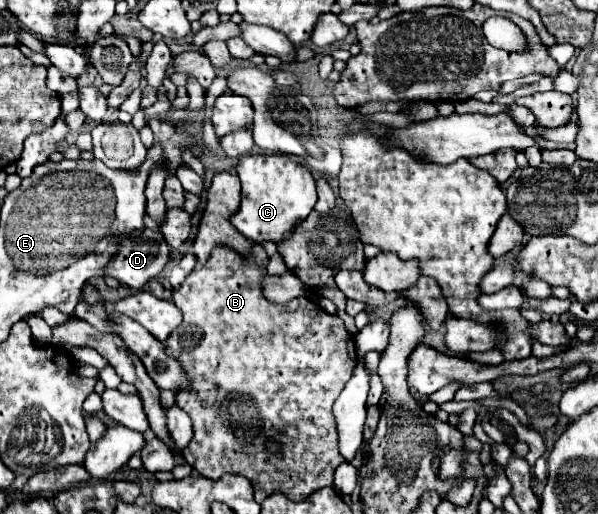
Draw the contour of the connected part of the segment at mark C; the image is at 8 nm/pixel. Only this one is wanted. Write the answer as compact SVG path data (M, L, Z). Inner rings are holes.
M243 156L237 162L237 174L241 180L241 204L229 222L255 244L281 242L291 236L295 224L299 224L313 210L317 202L315 178L295 158L287 156Z

